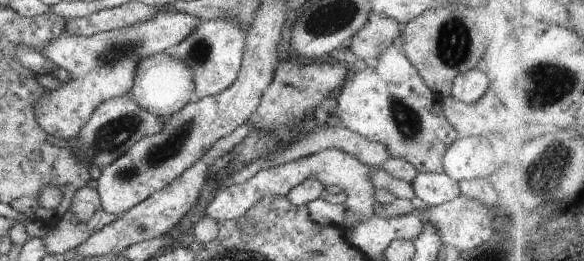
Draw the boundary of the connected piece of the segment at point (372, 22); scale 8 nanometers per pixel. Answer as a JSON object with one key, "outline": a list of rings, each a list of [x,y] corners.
{"outline":[[[371,16],[365,28],[358,30],[346,45],[359,60],[372,67],[377,64],[379,54],[385,52],[391,44],[399,42],[402,27],[397,20]]]}

